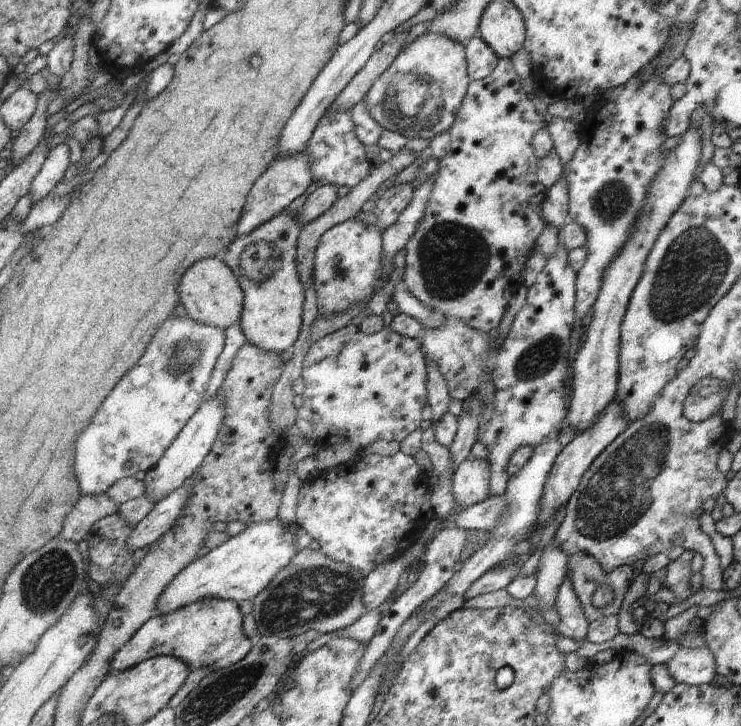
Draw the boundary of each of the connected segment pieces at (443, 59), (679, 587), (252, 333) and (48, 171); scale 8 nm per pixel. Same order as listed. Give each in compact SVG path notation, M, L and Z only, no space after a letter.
M427 31L405 47L391 64L391 68L383 72L381 76L383 98L379 100L377 80L365 99L371 116L374 116L385 129L398 132L409 139L432 140L441 132L450 132L471 83L465 44L453 40L447 34Z
M693 550L683 551L676 560L673 560L673 562L667 564L665 567L666 575L661 586L667 588L675 596L675 603L679 603L690 596L689 564L694 553Z
M284 211L251 234L238 236L221 256L244 289L244 314L239 322L242 333L251 344L271 352L289 354L301 332L305 284L297 270L297 259L303 230L298 216Z
M64 142L54 147L49 154L49 158L47 158L47 162L41 168L41 174L31 184L32 202L41 202L47 194L51 194L53 188L59 184L59 180L64 178L65 170L71 164L69 146Z

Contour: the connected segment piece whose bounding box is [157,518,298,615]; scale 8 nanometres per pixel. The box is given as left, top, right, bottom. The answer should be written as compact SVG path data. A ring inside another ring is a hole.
M279 518L259 524L251 524L236 536L230 537L219 546L213 546L205 556L195 559L164 591L158 600L157 608L163 615L180 611L205 598L220 598L241 602L252 601L259 596L273 579L287 568L295 558L297 536L292 526Z

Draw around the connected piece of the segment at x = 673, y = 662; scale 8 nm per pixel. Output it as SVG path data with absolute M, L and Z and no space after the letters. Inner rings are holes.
M706 646L701 648L679 647L665 662L669 676L676 683L700 685L711 683L715 676L715 660Z

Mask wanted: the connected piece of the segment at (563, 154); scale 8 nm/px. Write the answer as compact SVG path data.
M558 116L552 117L549 124L546 124L547 132L552 139L552 150L557 153L562 165L567 164L573 158L579 146L577 127L571 120Z

